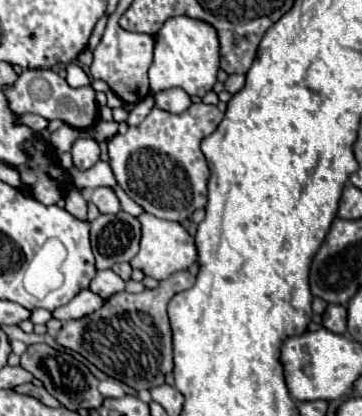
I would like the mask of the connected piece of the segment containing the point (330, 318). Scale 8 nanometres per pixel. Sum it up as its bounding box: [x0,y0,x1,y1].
[322,303,346,333]

